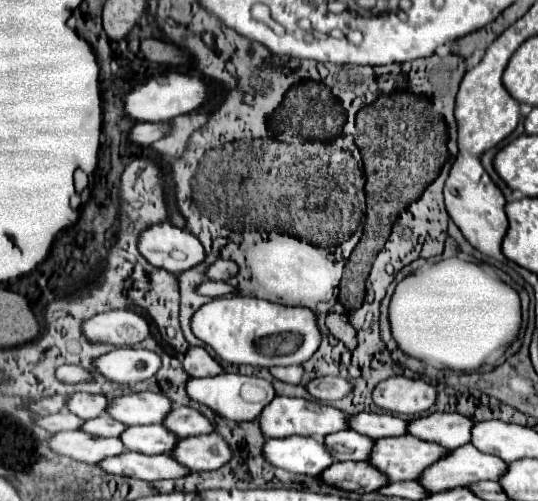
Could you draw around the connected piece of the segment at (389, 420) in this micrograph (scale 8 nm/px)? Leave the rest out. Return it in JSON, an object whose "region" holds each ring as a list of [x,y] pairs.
{"region":[[[356,413],[356,415],[348,415],[346,423],[348,423],[348,429],[352,429],[356,433],[362,431],[360,435],[378,433],[378,435],[368,435],[372,439],[404,435],[404,427],[406,427],[404,419],[400,419],[396,415],[388,415],[388,413]]]}

